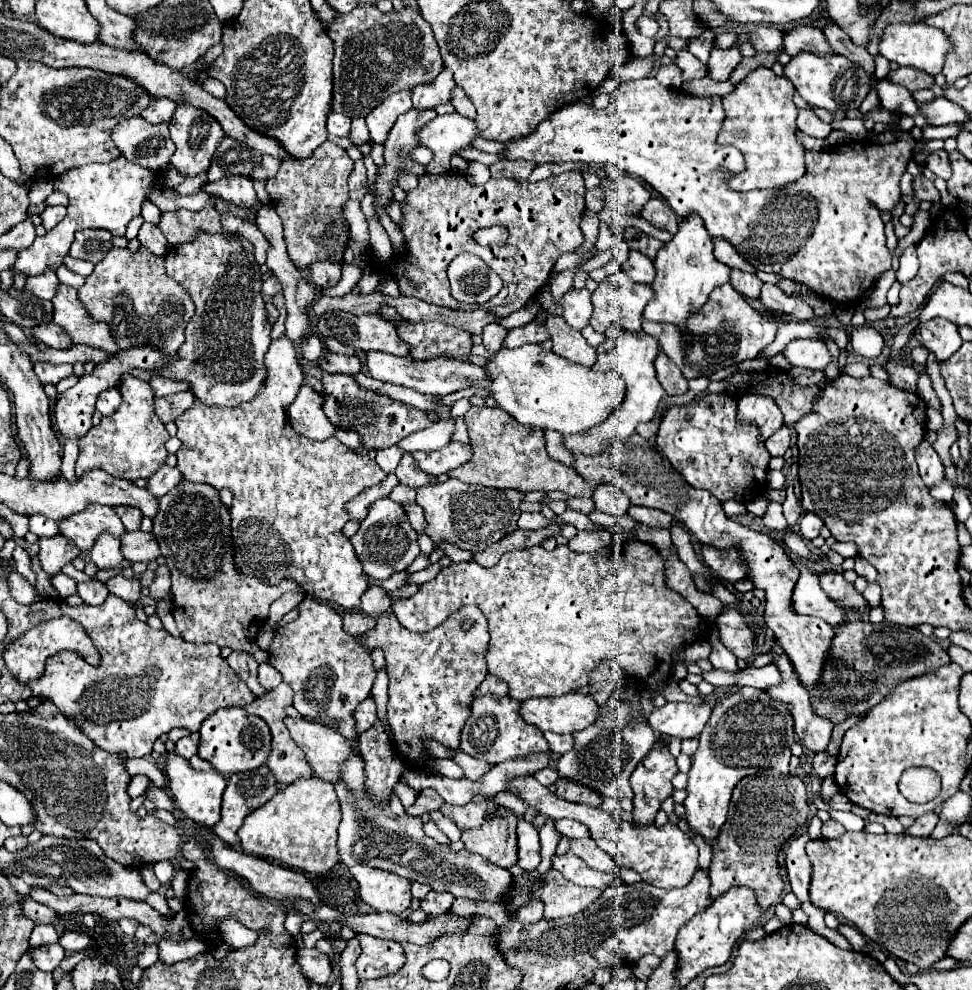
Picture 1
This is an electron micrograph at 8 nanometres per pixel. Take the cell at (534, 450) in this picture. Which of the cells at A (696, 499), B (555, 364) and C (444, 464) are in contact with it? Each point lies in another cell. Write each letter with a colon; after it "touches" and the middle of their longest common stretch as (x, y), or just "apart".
A: touches (581, 475)
B: touches (518, 421)
C: touches (466, 461)

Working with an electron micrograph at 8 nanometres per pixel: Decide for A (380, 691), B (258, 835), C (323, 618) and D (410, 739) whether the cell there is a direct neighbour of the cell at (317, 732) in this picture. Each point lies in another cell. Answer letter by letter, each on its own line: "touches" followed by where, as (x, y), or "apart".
A: apart
B: touches (323, 779)
C: touches (344, 736)
D: apart

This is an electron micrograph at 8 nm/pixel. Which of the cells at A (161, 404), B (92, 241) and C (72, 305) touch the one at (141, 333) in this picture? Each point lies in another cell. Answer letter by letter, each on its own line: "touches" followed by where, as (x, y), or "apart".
A: apart
B: touches (103, 256)
C: touches (95, 320)

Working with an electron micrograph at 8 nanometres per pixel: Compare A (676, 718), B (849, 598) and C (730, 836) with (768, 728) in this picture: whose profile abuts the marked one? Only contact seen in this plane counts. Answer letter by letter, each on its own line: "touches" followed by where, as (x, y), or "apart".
A: touches (707, 721)
B: apart
C: touches (727, 812)

